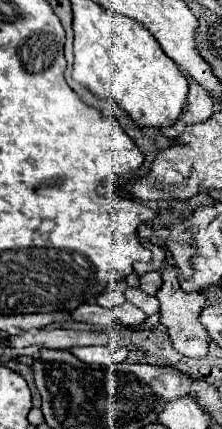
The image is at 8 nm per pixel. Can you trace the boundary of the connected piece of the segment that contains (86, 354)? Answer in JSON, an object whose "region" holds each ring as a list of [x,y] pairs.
{"region":[[[103,344],[103,346],[75,346],[71,348],[73,356],[77,356],[81,362],[93,362],[93,364],[119,364],[127,360],[129,350],[125,346],[117,344]]]}

